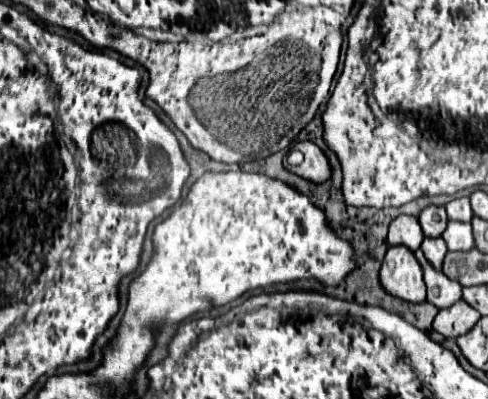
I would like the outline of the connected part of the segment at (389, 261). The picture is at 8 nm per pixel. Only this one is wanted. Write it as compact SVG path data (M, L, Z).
M390 246L380 268L382 288L406 302L420 304L426 300L422 266L406 246Z

